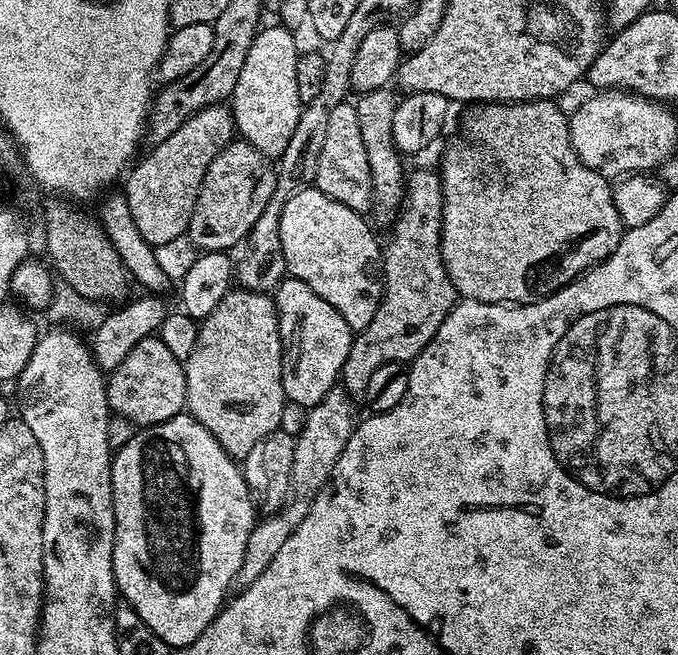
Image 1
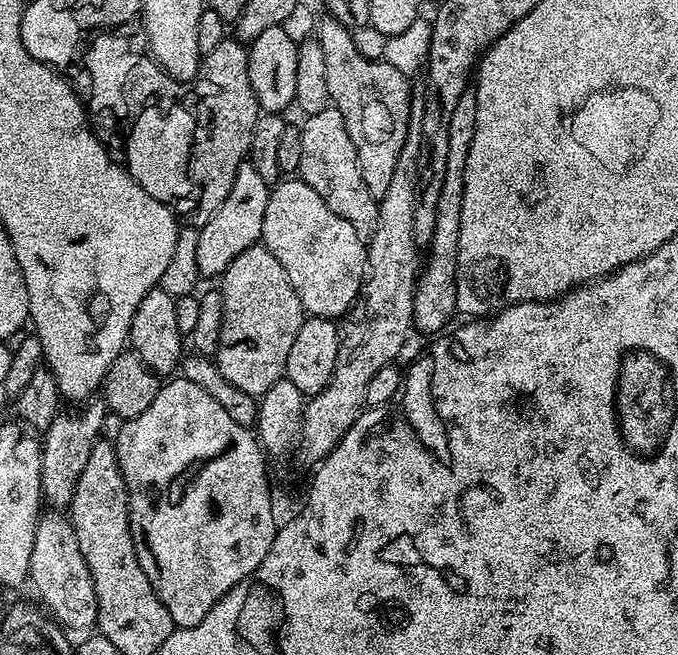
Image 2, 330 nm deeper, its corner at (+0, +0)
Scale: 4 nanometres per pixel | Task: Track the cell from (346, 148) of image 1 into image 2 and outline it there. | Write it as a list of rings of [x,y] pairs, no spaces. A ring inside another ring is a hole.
[[[329,106],[317,113],[309,115],[300,128],[302,138],[302,162],[299,179],[316,191],[318,198],[338,214],[338,218],[346,218],[354,230],[366,242],[372,239],[374,230],[378,230],[378,210],[380,202],[370,194],[366,181],[362,178],[362,170],[358,166],[358,150],[354,150],[354,142],[350,142],[350,134],[346,130],[346,118],[335,106]]]

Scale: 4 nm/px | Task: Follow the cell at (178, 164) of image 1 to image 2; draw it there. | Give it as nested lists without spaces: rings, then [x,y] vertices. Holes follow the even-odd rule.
[[[226,38],[214,46],[214,50],[203,53],[198,73],[200,88],[220,88],[212,96],[212,112],[216,112],[216,157],[218,166],[212,171],[212,180],[204,192],[204,200],[200,206],[206,215],[212,216],[218,206],[230,194],[230,186],[238,174],[238,166],[249,159],[252,150],[252,139],[256,133],[262,109],[254,90],[250,86],[248,73],[248,48],[235,38]]]

